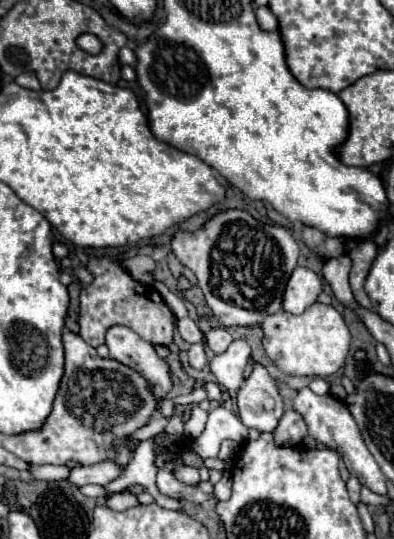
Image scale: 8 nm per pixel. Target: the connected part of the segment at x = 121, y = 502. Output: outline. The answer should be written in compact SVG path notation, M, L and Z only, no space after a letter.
M124 491L124 493L116 495L116 499L108 499L106 505L110 509L114 509L114 511L124 511L124 509L130 509L130 507L138 505L138 501L136 501L136 497L130 491Z

